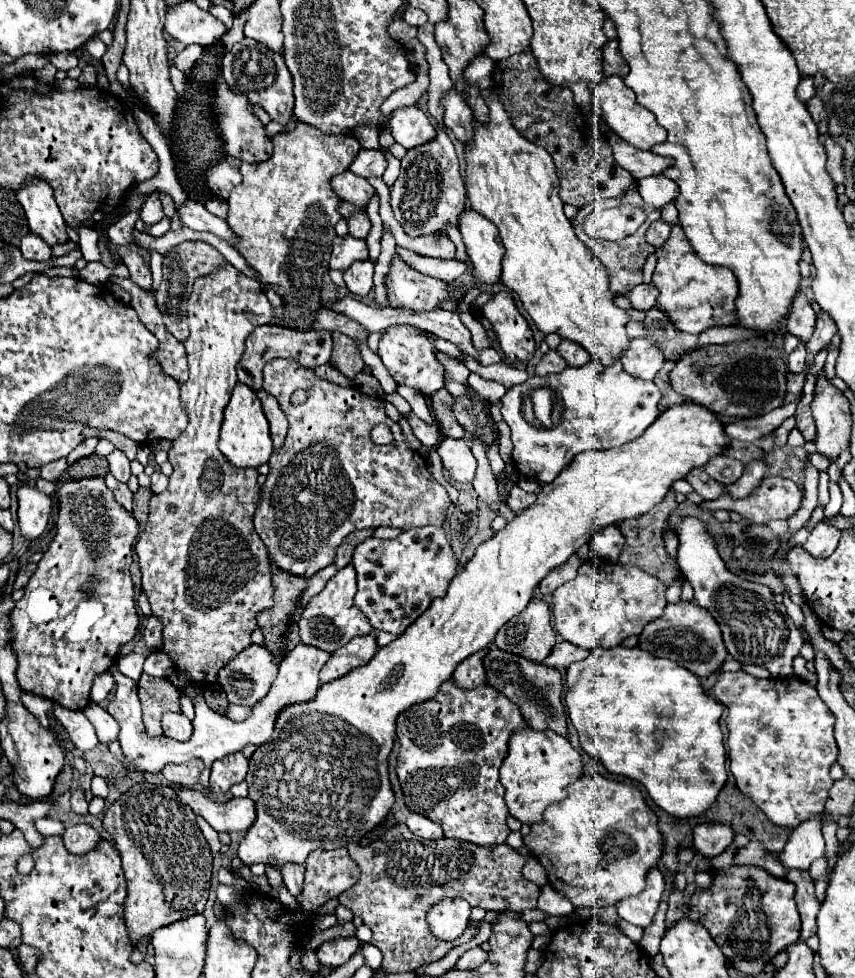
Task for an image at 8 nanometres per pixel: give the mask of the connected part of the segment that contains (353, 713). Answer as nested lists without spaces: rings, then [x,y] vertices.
[[[690,402],[664,410],[656,424],[632,444],[576,456],[554,482],[540,490],[532,508],[520,512],[506,528],[478,546],[472,560],[468,560],[464,570],[450,582],[446,596],[436,598],[404,634],[380,648],[368,666],[364,664],[364,668],[356,668],[340,680],[322,684],[310,704],[290,704],[280,712],[272,740],[260,744],[250,758],[246,784],[250,788],[248,796],[256,804],[258,818],[238,846],[238,858],[246,864],[262,862],[280,870],[288,862],[306,866],[306,858],[318,848],[336,850],[350,842],[360,842],[394,806],[388,756],[394,746],[400,712],[408,710],[412,704],[432,700],[440,690],[440,684],[452,678],[454,668],[468,656],[488,648],[494,642],[496,632],[526,608],[540,580],[560,568],[600,528],[646,514],[666,496],[674,480],[684,478],[692,466],[704,466],[726,446],[728,440],[720,418],[708,408]]]

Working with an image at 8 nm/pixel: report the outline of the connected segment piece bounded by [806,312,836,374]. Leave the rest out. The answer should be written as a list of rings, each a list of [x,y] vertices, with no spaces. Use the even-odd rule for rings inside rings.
[[[822,312],[818,316],[818,322],[816,322],[816,330],[812,334],[812,338],[808,340],[806,344],[806,374],[812,370],[814,366],[814,358],[818,356],[818,352],[832,340],[832,336],[836,334],[836,324],[830,320],[830,316],[826,312]]]

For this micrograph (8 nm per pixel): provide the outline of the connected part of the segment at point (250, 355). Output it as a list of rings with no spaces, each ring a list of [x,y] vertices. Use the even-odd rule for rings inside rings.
[[[258,326],[254,332],[246,338],[246,352],[238,364],[238,380],[254,390],[262,388],[262,370],[264,364],[276,360],[276,358],[292,358],[302,368],[316,368],[330,360],[332,354],[332,334],[326,330],[292,330],[284,326]]]

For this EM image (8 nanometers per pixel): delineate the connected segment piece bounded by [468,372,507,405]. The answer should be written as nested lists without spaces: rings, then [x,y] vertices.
[[[471,372],[468,377],[470,386],[490,404],[497,404],[507,389],[500,383],[481,378],[478,374]]]

